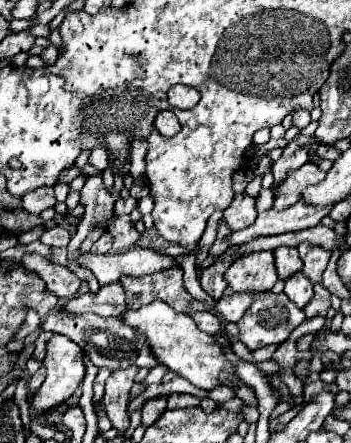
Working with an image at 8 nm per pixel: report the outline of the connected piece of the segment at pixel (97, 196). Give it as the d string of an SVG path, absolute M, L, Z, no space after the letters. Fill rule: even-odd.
M94 175L94 177L88 177L86 185L82 187L82 197L80 197L80 203L84 205L84 219L82 223L78 225L78 231L76 235L72 235L72 241L68 243L68 251L70 255L74 255L76 247L80 247L80 243L86 239L86 235L90 233L90 229L98 223L110 223L110 219L114 217L112 215L112 207L114 207L114 197L108 193L108 189L104 187L104 181L102 181L102 175Z

